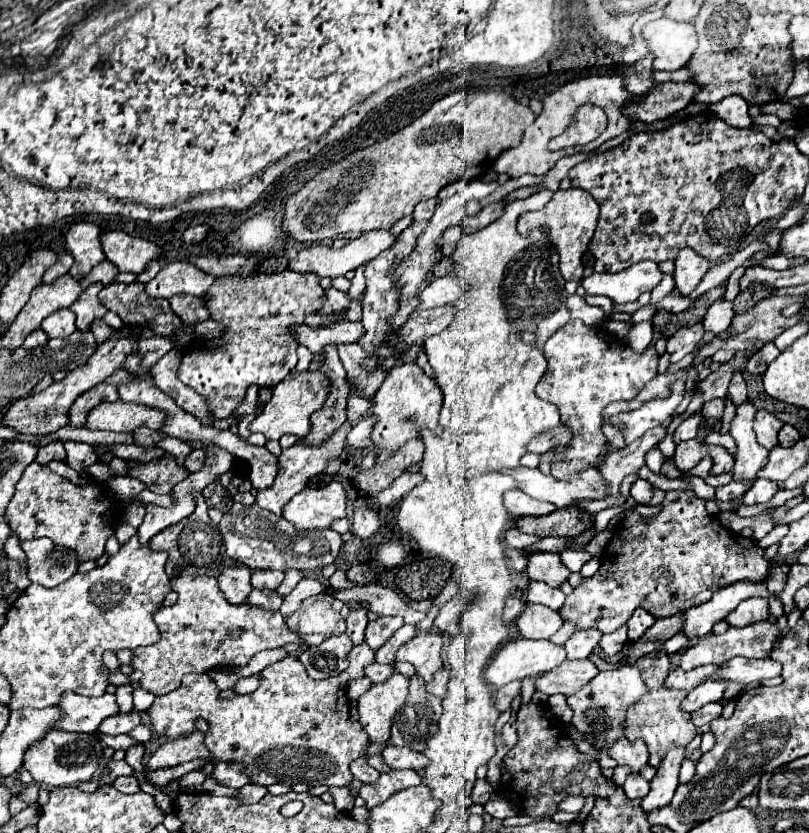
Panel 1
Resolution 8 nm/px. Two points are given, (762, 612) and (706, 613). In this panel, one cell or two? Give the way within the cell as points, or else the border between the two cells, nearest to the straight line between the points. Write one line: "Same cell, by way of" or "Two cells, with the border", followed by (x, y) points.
Two cells, with the border (726, 619), (726, 616), (733, 612), (738, 607), (738, 604), (741, 604), (744, 600), (754, 599), (755, 597), (768, 599)

